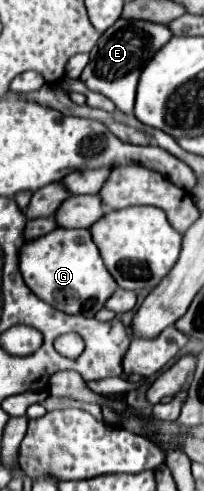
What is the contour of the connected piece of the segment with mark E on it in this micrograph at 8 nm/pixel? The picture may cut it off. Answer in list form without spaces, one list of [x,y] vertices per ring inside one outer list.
[[[120,17],[110,29],[106,29],[98,43],[96,49],[90,53],[90,61],[86,69],[80,75],[80,81],[86,83],[88,89],[106,95],[108,99],[114,101],[114,105],[122,113],[132,113],[134,109],[134,97],[136,97],[136,87],[140,73],[144,65],[150,63],[150,59],[172,39],[172,31],[168,25],[152,23],[152,21],[142,21],[142,19],[124,19]]]

